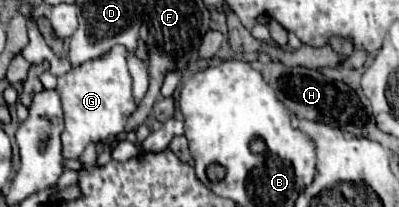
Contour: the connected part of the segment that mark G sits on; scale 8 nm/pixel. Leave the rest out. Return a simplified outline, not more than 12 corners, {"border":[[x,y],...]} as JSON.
{"border":[[127,49],[59,77],[63,155],[125,129]]}

